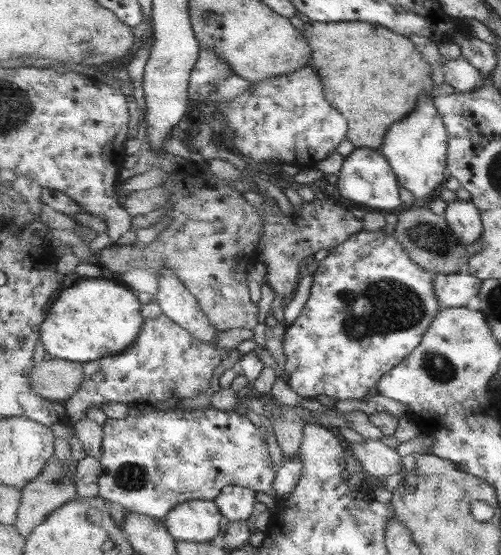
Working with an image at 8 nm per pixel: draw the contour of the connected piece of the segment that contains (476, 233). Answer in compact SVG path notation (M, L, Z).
M456 198L451 201L448 203L445 217L453 229L453 235L459 239L459 245L467 247L482 237L484 225L481 211L473 200L463 201Z

